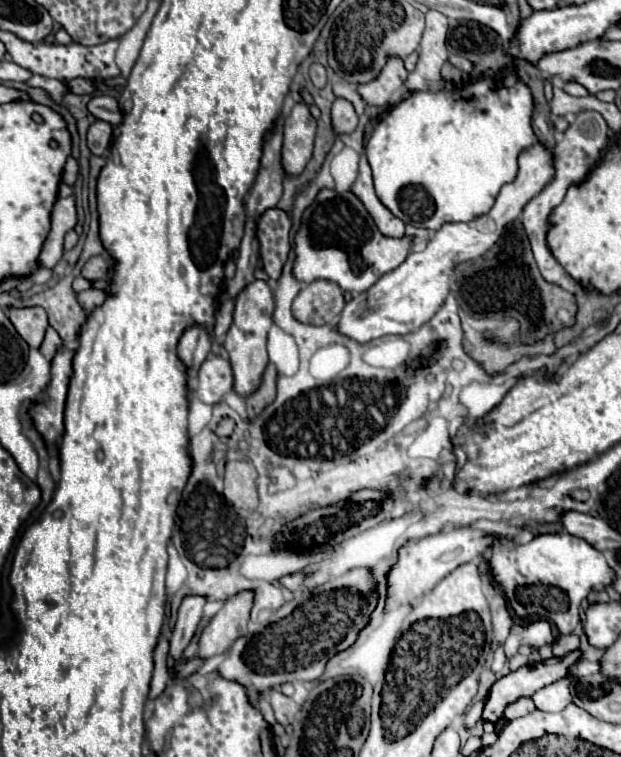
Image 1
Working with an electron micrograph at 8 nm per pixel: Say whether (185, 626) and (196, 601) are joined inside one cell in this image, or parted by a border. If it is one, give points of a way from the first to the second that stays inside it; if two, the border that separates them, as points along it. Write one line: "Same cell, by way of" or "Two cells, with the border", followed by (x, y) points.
Same cell, by way of (194, 613)

